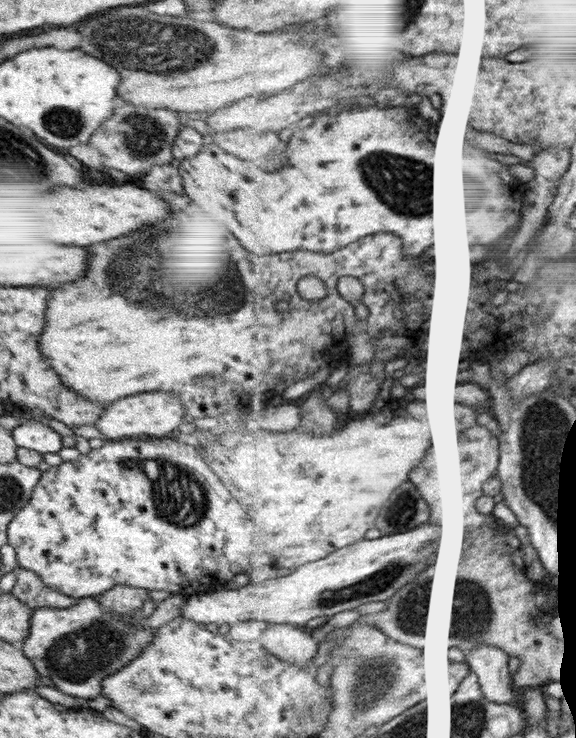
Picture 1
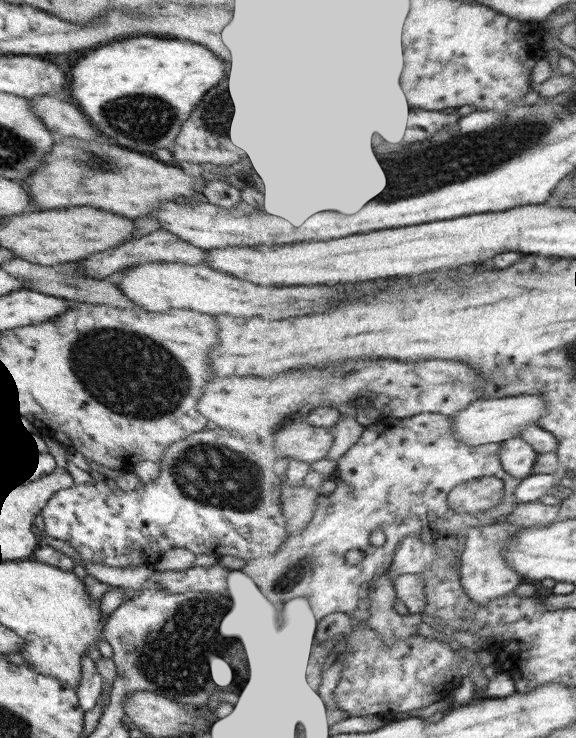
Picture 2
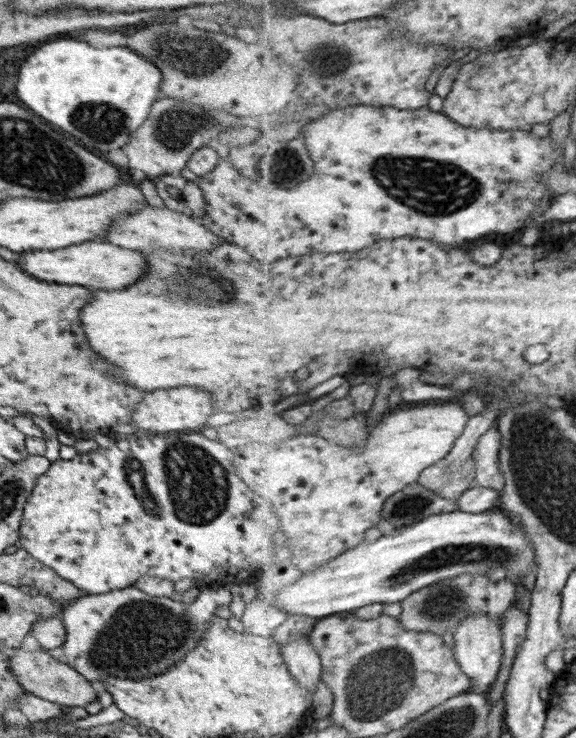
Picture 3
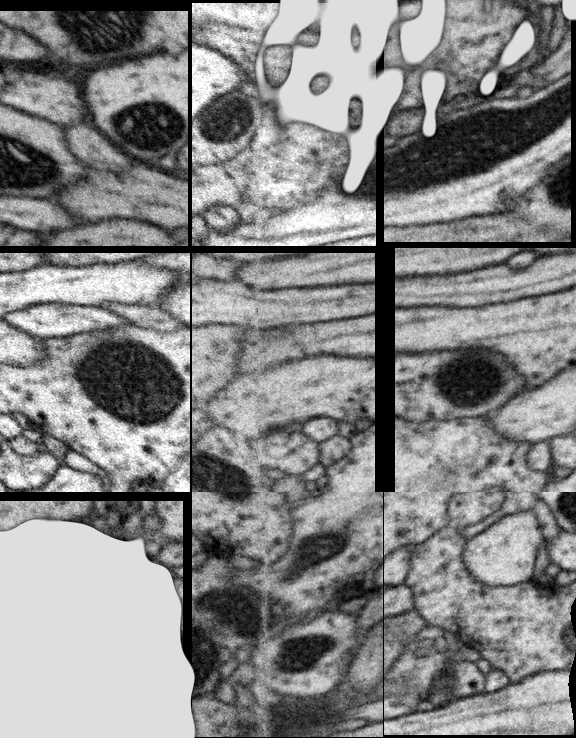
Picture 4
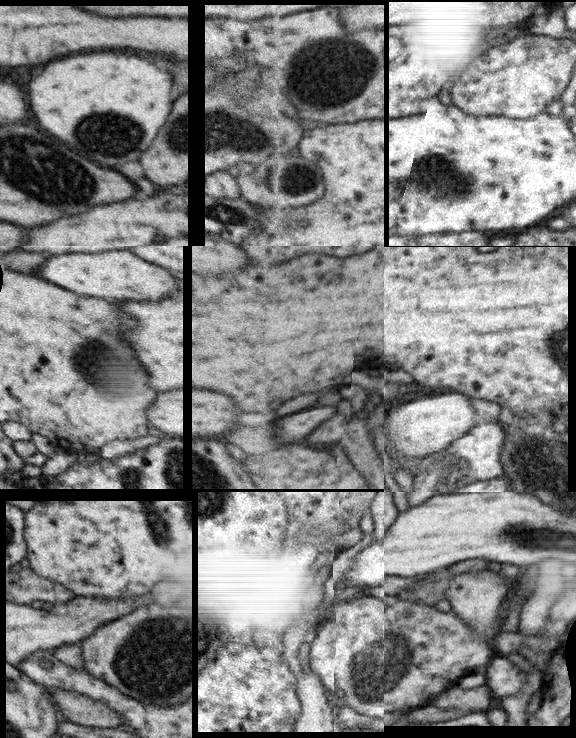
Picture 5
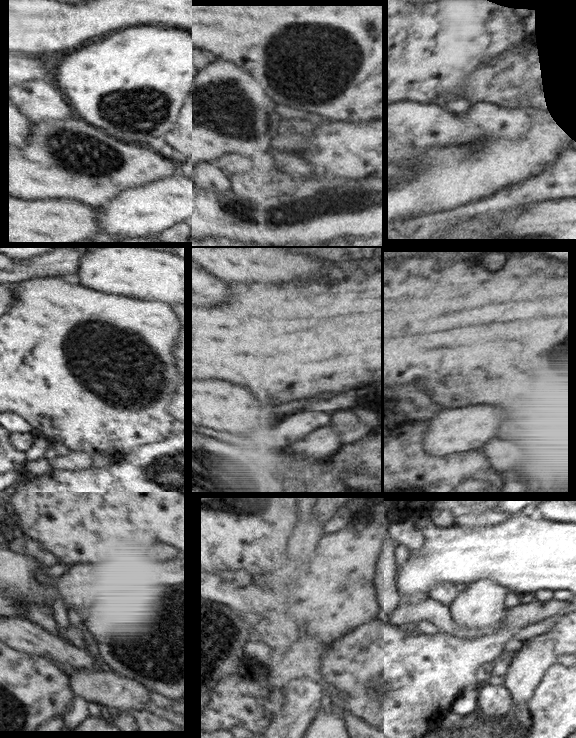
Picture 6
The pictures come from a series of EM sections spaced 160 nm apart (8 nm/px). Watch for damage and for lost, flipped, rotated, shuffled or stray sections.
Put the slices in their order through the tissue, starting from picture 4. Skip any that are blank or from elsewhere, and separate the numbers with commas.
4, 2, 6, 5, 3, 1

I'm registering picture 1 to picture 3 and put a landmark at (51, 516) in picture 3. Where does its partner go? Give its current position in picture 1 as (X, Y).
(40, 523)

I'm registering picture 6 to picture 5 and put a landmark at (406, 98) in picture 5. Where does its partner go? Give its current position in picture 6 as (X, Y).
(405, 84)

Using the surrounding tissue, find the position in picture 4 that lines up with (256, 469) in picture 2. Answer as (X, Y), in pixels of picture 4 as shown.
(247, 476)

